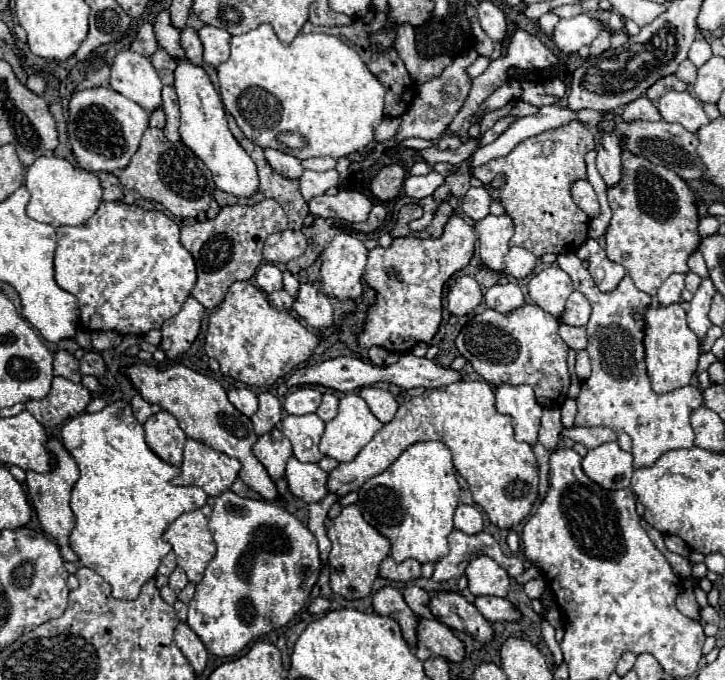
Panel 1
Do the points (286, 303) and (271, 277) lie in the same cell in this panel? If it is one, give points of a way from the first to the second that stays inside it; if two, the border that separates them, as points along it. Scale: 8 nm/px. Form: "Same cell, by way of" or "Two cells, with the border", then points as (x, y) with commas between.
Two cells, with the border (266, 294), (270, 294), (270, 292), (275, 292), (276, 290), (283, 289)

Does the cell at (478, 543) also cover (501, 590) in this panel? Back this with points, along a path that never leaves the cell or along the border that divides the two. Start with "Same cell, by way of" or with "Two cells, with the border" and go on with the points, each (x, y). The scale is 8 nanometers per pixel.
Two cells, with the border (464, 576), (465, 569), (473, 559), (486, 555), (493, 558), (504, 568), (511, 579)

